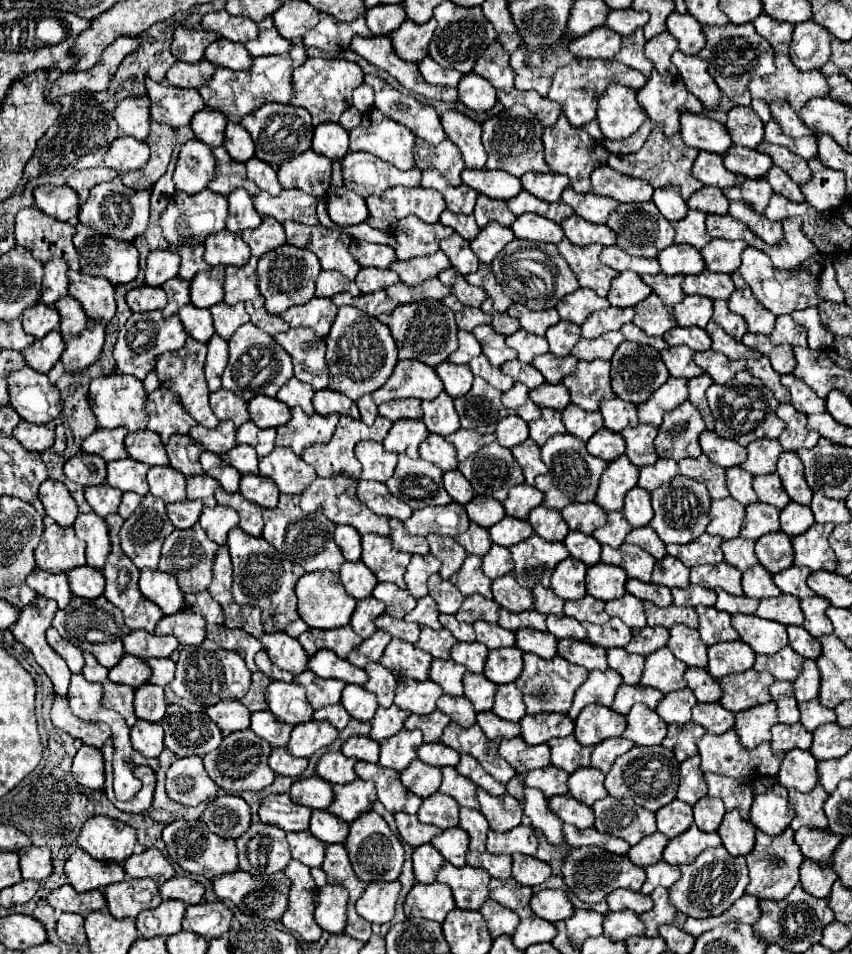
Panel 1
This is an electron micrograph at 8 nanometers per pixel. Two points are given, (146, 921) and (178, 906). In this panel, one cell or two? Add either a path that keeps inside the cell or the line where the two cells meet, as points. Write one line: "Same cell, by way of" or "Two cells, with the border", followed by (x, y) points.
Same cell, by way of (157, 931), (169, 925)

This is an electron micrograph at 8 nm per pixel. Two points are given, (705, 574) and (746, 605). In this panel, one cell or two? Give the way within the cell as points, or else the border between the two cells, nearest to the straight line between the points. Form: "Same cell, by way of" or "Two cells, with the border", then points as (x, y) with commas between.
Two cells, with the border (715, 590), (718, 587), (721, 587), (724, 591), (730, 593), (730, 595), (742, 596), (743, 594)

